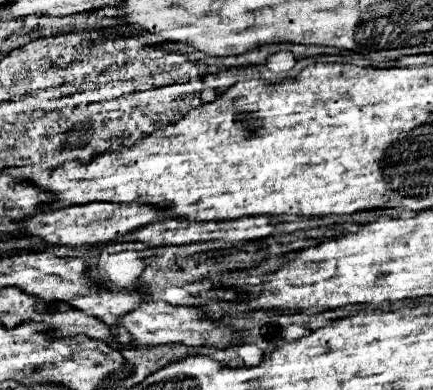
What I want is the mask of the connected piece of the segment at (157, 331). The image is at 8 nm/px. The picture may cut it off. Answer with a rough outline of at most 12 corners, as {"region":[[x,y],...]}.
{"region":[[141,303],[123,315],[133,347],[227,347],[239,337],[197,307]]}

